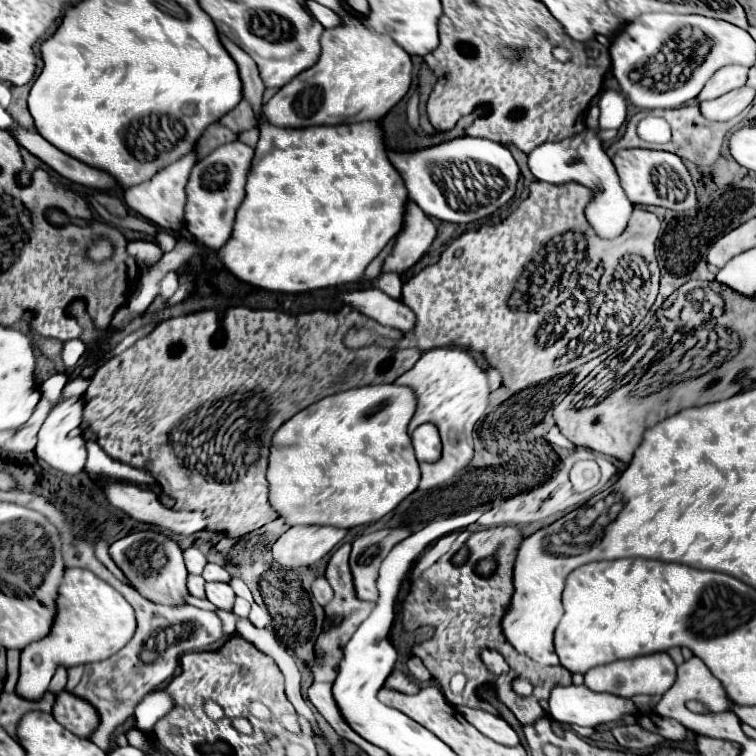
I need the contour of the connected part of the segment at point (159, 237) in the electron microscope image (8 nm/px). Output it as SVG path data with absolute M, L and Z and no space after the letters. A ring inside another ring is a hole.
M160 230L160 232L156 232L156 244L158 244L162 254L168 254L168 252L172 252L176 248L174 246L176 244L176 236L166 232L166 230Z

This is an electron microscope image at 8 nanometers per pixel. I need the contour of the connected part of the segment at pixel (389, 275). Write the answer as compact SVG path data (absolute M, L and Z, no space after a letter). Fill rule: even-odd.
M382 272L378 278L372 280L372 286L376 286L378 290L386 292L390 298L400 298L402 296L402 274L398 272Z

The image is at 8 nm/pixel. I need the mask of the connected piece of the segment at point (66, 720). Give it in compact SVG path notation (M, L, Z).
M62 690L56 696L52 714L56 718L58 724L62 724L66 730L70 730L72 734L80 736L80 738L90 738L98 726L100 726L100 714L98 710L84 698Z

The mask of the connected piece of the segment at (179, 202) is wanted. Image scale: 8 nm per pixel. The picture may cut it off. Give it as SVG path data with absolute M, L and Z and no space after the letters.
M196 150L188 152L186 156L182 156L178 162L166 166L164 170L160 170L158 174L154 174L150 180L128 188L124 192L124 202L138 212L140 216L148 218L150 222L166 228L166 230L180 230L184 226L184 202L186 202L186 194L184 194L184 186L188 182L188 174L194 168L194 164L198 162L198 154Z

